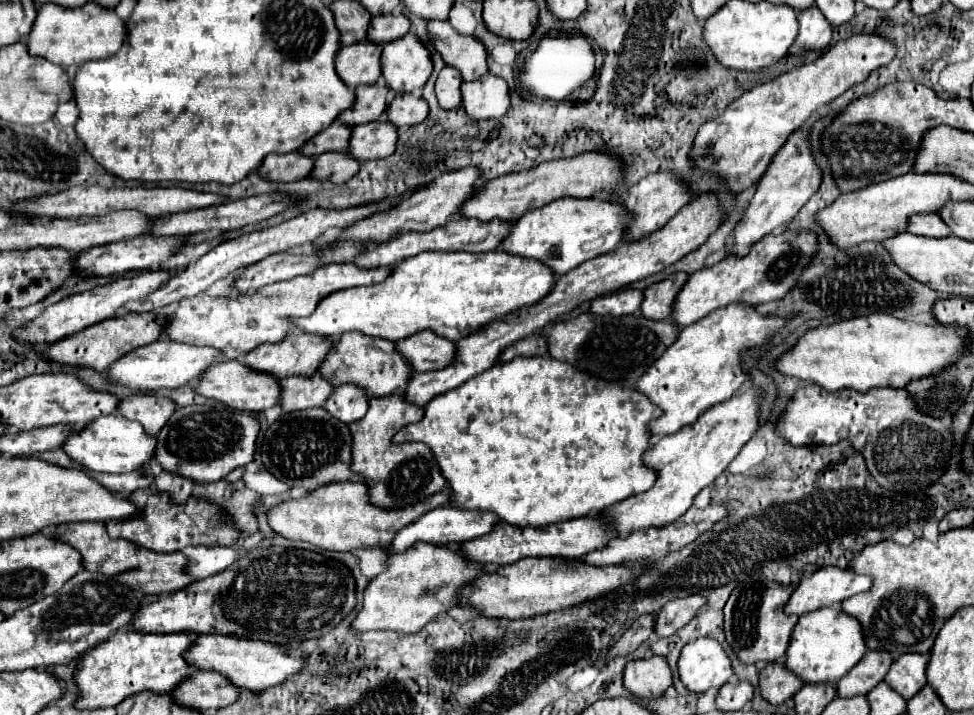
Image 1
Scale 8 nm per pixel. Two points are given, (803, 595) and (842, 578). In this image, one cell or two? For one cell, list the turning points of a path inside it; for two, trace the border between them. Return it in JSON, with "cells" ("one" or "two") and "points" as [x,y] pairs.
{"cells":"one","points":[[805,594],[820,595]]}

